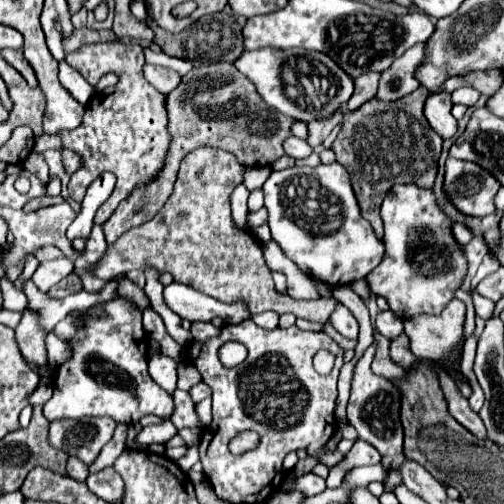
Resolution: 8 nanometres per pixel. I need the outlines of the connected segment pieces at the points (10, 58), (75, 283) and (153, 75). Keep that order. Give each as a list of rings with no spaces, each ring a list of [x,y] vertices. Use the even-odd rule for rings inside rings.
[[[3,49],[1,55],[3,55],[3,59],[5,59],[9,65],[13,65],[13,67],[15,67],[23,77],[25,77],[25,81],[27,81],[31,87],[37,87],[35,73],[33,73],[31,65],[25,61],[21,49]]]
[[[71,273],[61,283],[57,283],[55,287],[51,287],[49,295],[53,295],[53,297],[65,297],[65,295],[71,295],[71,293],[77,293],[77,291],[81,291],[81,279],[75,273]]]
[[[145,65],[145,79],[165,95],[171,93],[181,83],[181,75],[177,71],[159,65]]]

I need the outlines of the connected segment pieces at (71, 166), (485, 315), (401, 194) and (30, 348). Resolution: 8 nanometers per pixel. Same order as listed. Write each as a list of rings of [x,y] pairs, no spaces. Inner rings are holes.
[[[64,149],[64,151],[62,151],[62,160],[69,175],[71,175],[75,169],[79,169],[79,167],[81,167],[81,158],[76,153],[68,149]]]
[[[473,291],[473,303],[475,303],[477,317],[481,317],[481,319],[489,319],[491,317],[491,313],[495,309],[493,301],[489,301],[487,297],[481,297],[477,291]]]
[[[415,183],[409,185],[393,185],[381,203],[381,219],[383,219],[383,243],[385,257],[379,267],[375,267],[367,275],[367,283],[377,297],[385,297],[389,309],[399,319],[409,319],[421,313],[441,313],[445,305],[455,297],[455,291],[461,287],[467,275],[467,259],[463,247],[453,237],[453,221],[445,215],[445,211],[437,205],[433,189],[419,187]]]
[[[25,311],[19,325],[15,327],[15,341],[24,358],[37,366],[47,365],[45,333],[37,327],[37,317]]]

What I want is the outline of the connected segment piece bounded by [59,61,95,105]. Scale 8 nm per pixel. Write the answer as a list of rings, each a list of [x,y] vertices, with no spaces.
[[[67,61],[59,63],[59,81],[81,105],[87,105],[95,93],[95,89],[81,77],[81,73],[77,73],[77,69],[67,65]]]

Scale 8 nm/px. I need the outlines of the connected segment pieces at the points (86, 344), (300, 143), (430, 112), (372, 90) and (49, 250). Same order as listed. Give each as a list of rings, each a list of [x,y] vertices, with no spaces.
[[[117,297],[105,303],[101,309],[85,309],[85,311],[71,311],[61,323],[55,325],[53,331],[61,341],[71,343],[71,357],[55,369],[53,379],[53,397],[43,405],[43,415],[49,421],[71,417],[99,417],[109,415],[117,423],[137,423],[143,415],[157,415],[157,417],[171,417],[173,413],[173,399],[161,389],[147,373],[147,349],[149,339],[141,325],[139,309],[133,309],[125,297]]]
[[[293,135],[285,139],[283,147],[285,147],[285,153],[287,153],[289,157],[293,157],[293,159],[303,159],[303,157],[309,157],[309,155],[313,153],[313,149],[307,145],[307,141],[297,139],[297,137],[293,137]]]
[[[441,91],[433,97],[429,97],[425,103],[425,117],[427,117],[431,129],[441,139],[449,139],[457,131],[457,121],[451,115],[451,107],[453,107],[453,103],[451,103],[451,95],[447,91]]]
[[[363,73],[361,77],[357,77],[355,79],[355,93],[347,103],[347,111],[355,111],[363,103],[373,99],[377,93],[377,83],[379,83],[379,73]]]
[[[43,247],[42,249],[38,250],[34,255],[39,262],[63,258],[65,256],[63,252],[57,247]]]

